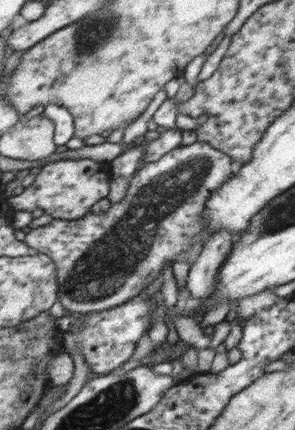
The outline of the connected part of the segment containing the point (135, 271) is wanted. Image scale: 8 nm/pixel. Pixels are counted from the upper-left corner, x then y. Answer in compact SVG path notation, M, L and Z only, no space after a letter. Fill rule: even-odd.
M208 142L180 145L157 161L139 165L128 180L125 195L115 203L110 202L107 211L102 214L87 212L78 220L54 218L49 224L26 234L26 242L41 254L52 257L58 266L58 301L61 305L79 316L97 313L131 300L141 289L154 282L165 263L180 255L181 251L185 253L192 247L196 237L200 237L206 201L232 175L231 162L228 154L215 149Z

